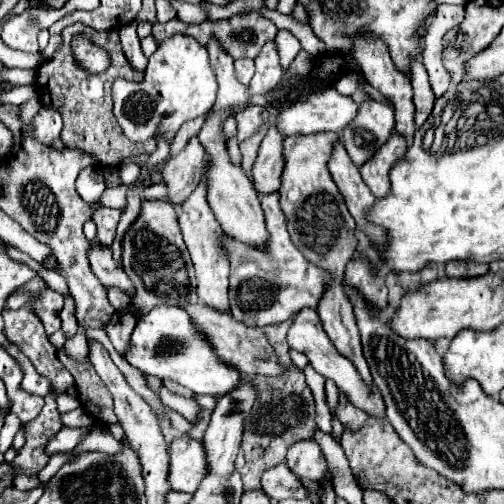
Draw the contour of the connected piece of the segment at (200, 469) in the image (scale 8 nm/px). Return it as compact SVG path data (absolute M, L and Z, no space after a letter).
M176 438L170 444L170 486L178 492L196 492L200 480L208 476L204 444L194 438Z

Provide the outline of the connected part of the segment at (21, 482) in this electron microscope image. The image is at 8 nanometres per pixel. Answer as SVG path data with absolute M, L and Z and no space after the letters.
M20 474L20 476L14 478L14 486L20 488L20 490L32 490L32 488L36 488L36 486L40 486L40 484L42 484L42 482L40 482L38 474L36 474L36 476L24 476L24 474Z

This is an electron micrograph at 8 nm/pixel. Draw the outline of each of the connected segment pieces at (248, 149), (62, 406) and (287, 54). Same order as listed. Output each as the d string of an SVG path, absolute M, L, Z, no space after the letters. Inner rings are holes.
M266 122L266 126L256 134L256 136L252 136L252 138L248 138L246 142L240 142L240 152L242 152L242 168L244 168L244 174L250 178L250 182L252 182L252 160L256 160L256 148L260 146L260 140L262 140L262 136L266 134L266 130L268 130L268 122Z
M60 394L60 396L56 398L56 402L58 402L58 412L60 412L60 414L66 414L66 412L76 410L76 408L80 406L76 394Z
M278 30L276 38L274 38L276 46L278 46L278 52L280 52L280 60L282 60L282 68L286 70L292 60L296 58L296 54L302 50L298 38L290 32L290 30Z

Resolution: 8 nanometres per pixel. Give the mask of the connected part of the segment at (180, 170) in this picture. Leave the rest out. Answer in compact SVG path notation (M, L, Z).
M192 136L178 156L166 162L162 172L164 182L168 184L168 200L172 204L182 204L198 186L204 168L204 146L198 136Z

